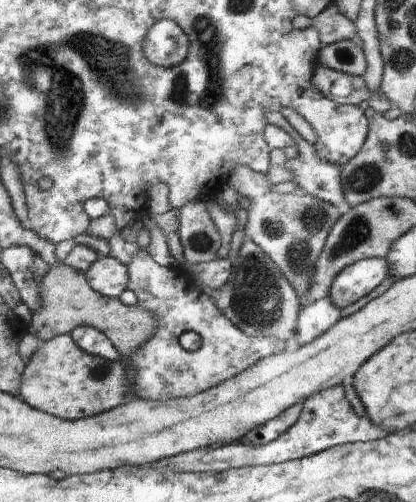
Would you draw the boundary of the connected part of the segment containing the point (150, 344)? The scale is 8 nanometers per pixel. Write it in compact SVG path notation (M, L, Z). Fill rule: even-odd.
M139 249L134 259L131 259L126 267L129 275L127 289L136 295L140 307L151 311L157 319L157 326L153 334L126 359L122 359L128 366L132 380L131 385L138 398L154 401L190 398L227 379L234 378L269 355L286 351L286 342L281 339L264 335L249 336L238 329L225 315L222 315L210 297L194 285L193 279L182 266L171 269L161 266L145 249ZM186 331L195 331L202 338L202 344L198 350L189 352L178 344L178 338Z

